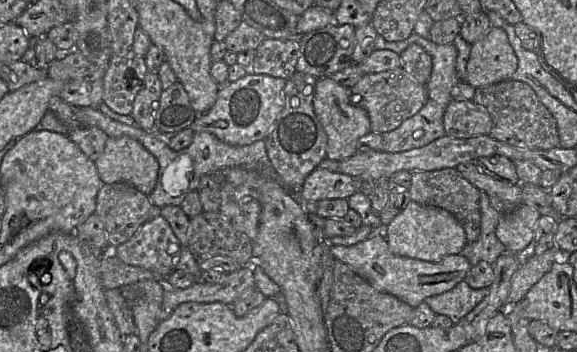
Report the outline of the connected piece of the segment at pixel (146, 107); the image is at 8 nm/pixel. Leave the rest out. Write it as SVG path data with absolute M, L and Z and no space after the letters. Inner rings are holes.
M148 71L142 88L134 99L131 114L137 126L142 130L147 132L159 131L155 127L155 114L162 91L158 75Z

